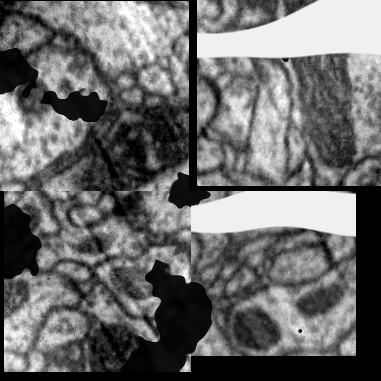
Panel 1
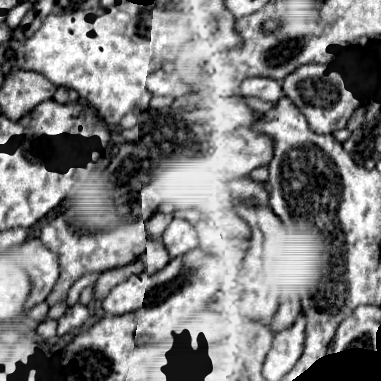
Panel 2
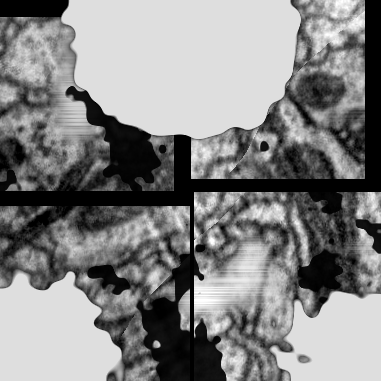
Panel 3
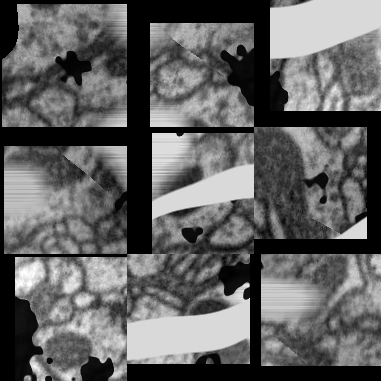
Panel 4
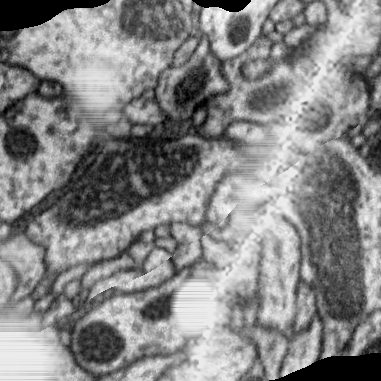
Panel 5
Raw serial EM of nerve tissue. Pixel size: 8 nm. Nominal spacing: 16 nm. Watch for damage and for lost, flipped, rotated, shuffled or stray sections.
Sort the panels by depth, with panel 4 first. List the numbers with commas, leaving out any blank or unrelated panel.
4, 3, 1, 5, 2

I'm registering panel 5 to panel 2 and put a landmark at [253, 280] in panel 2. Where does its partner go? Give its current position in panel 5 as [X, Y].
[270, 285]

